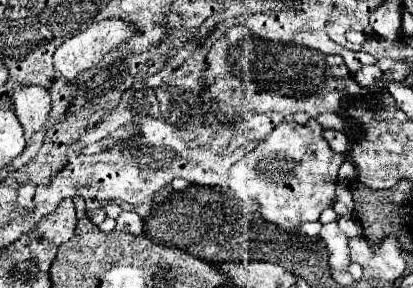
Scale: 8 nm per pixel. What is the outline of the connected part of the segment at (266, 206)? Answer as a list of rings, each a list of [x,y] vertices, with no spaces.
[[[308,120],[306,124],[290,124],[290,122],[286,122],[286,124],[280,124],[280,126],[276,126],[276,130],[272,130],[264,140],[252,140],[258,141],[258,145],[254,150],[244,150],[244,154],[228,168],[228,172],[226,172],[226,180],[222,182],[222,184],[218,184],[218,186],[227,186],[229,196],[234,196],[234,198],[238,198],[238,200],[242,200],[242,204],[252,204],[255,208],[259,205],[262,216],[264,216],[264,220],[268,220],[268,222],[272,222],[272,224],[276,224],[276,226],[280,226],[280,228],[294,228],[294,230],[298,230],[298,226],[302,224],[302,222],[316,222],[318,218],[320,218],[320,212],[324,210],[324,208],[328,208],[330,206],[330,202],[332,202],[332,198],[334,198],[334,190],[336,190],[336,184],[338,184],[338,170],[340,170],[340,166],[344,164],[344,160],[346,160],[346,156],[344,154],[338,154],[338,152],[334,152],[332,148],[330,148],[330,144],[324,140],[324,136],[322,136],[322,126],[316,122],[316,120]]]

